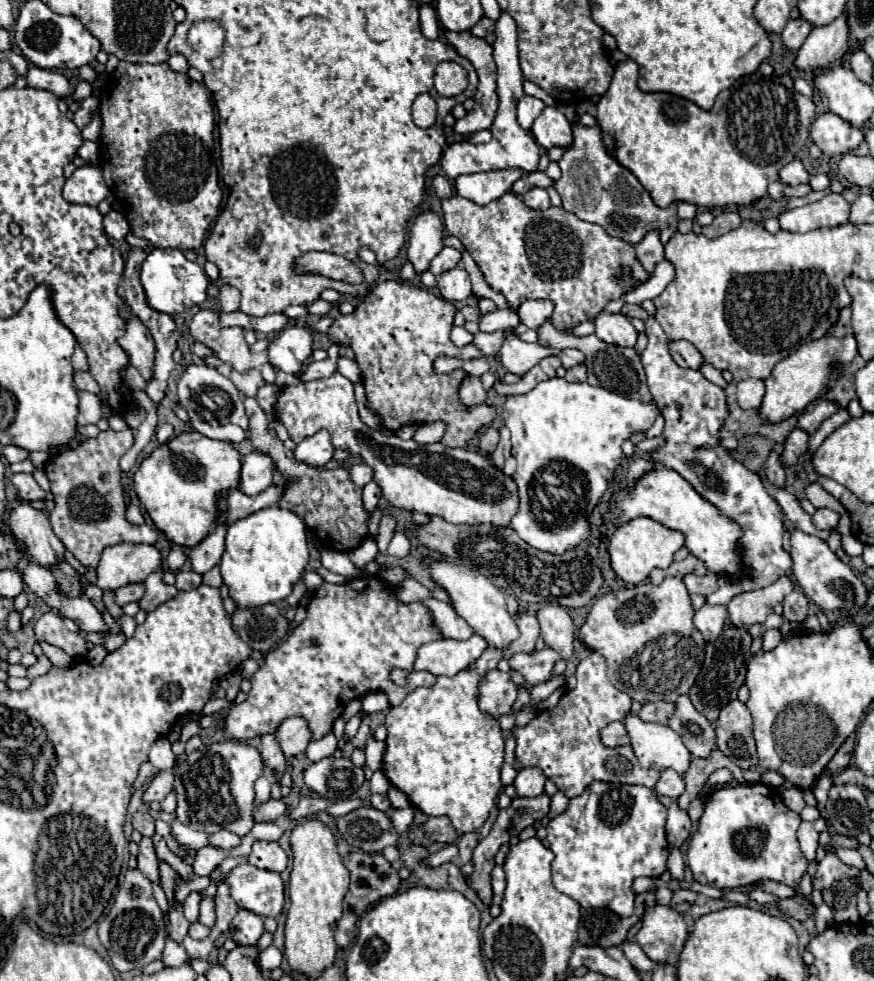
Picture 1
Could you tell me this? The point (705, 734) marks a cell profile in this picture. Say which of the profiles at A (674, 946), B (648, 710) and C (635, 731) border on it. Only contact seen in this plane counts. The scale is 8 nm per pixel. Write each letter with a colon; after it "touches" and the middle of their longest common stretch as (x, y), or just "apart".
A: apart
B: touches (673, 714)
C: touches (680, 739)

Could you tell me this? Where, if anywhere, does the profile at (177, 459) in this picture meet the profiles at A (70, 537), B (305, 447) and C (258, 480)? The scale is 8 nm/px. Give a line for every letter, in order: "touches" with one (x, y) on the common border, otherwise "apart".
A: touches (152, 526)
B: apart
C: touches (240, 473)

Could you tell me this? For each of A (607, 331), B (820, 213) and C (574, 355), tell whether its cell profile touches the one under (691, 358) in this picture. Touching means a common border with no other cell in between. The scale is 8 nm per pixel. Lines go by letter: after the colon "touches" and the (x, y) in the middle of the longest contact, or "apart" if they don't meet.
A: apart
B: apart
C: apart

